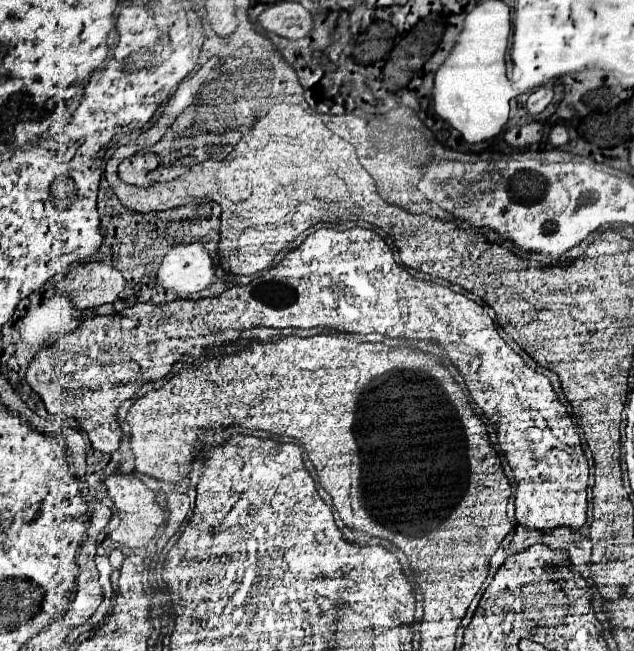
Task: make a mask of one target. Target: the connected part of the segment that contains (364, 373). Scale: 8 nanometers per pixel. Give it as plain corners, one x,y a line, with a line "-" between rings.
318,334
312,338
298,338
298,336
288,336
284,340
274,340
274,342
252,342
246,350
234,354
234,356
224,356
224,358
212,358
204,360
198,364
184,364
184,370
176,374
174,378
166,380
164,388
156,392
148,392
144,398
136,400
136,404
128,412
128,426
132,432
132,452
136,456
136,470
142,474
148,474
156,480
176,484
182,478
188,476
192,470
194,458
200,454
202,446
202,436
206,436
206,430
212,432
222,432
228,426
244,426
250,430
266,430
276,436
292,436
296,438
308,452
314,468
318,470
318,480
320,486
332,496
334,508
344,520
344,524
352,530
364,532
368,536
378,536
388,540
398,548
398,538
402,536
418,536
424,538
424,534
432,534
444,518
454,514
460,508
460,502
464,502
464,494
470,486
480,486
484,482
484,502
488,502
488,486
500,486
500,490
510,490
510,480
502,470
502,462
498,462
498,450
492,448
492,442
488,440
488,430
482,418
476,416
476,412
470,406
470,400
466,398
462,386
452,378
450,372
436,372
442,368
444,362
436,354
430,352
420,352
410,346
386,346
382,342
360,342
354,336
344,336
344,334

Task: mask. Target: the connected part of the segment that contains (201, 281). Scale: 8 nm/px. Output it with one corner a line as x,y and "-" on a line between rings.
202,242
178,244
168,250
156,284
162,290
172,290
178,296
202,292
214,284
214,264

